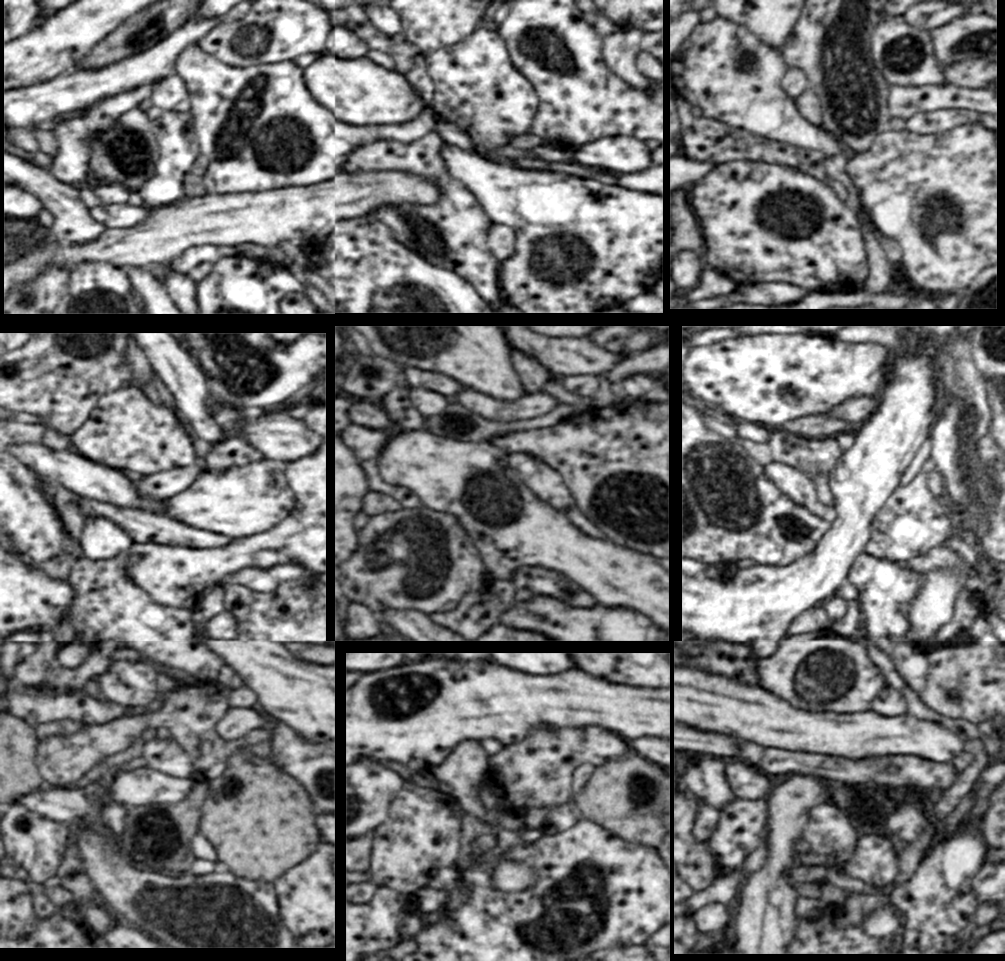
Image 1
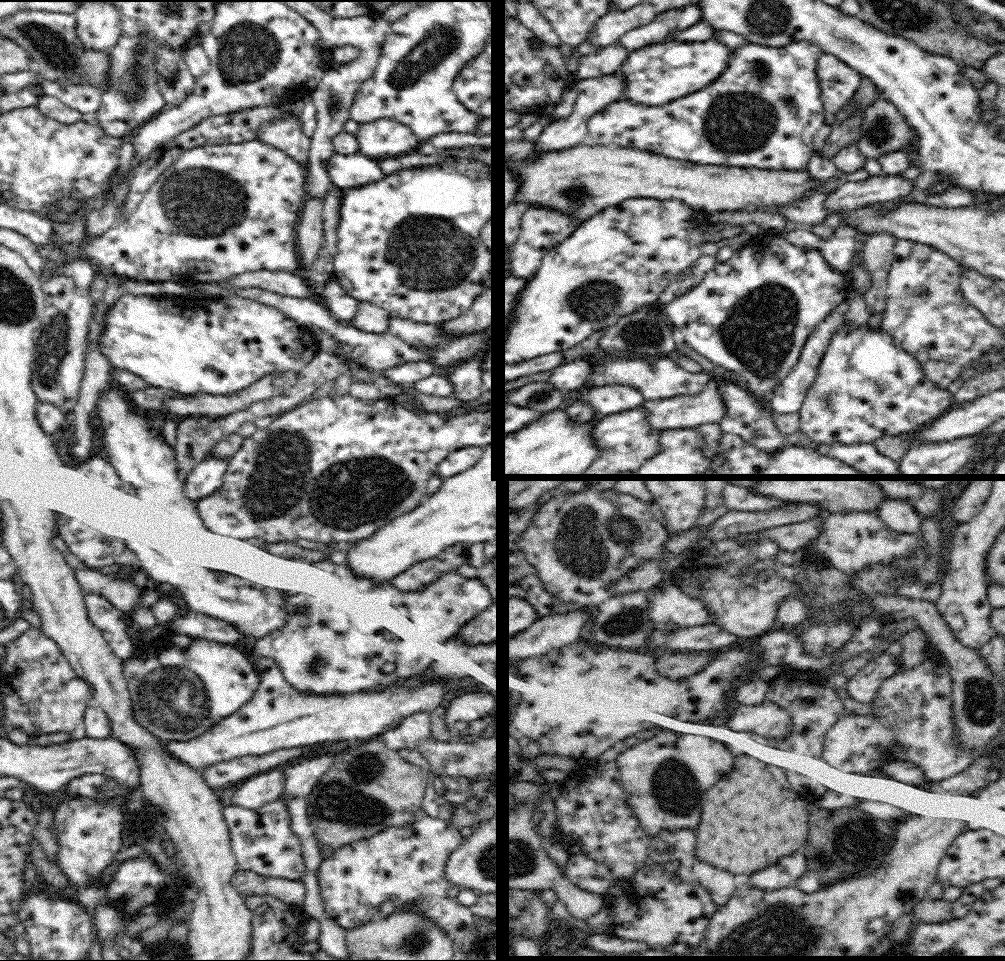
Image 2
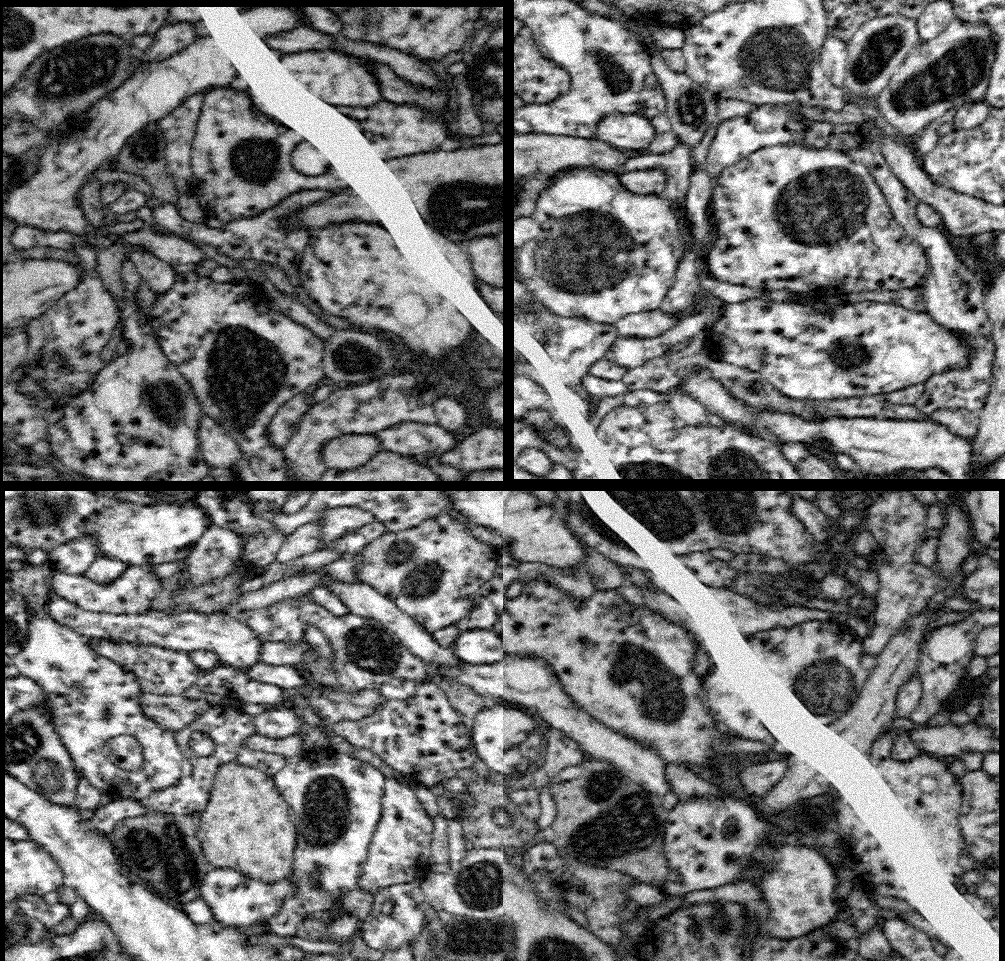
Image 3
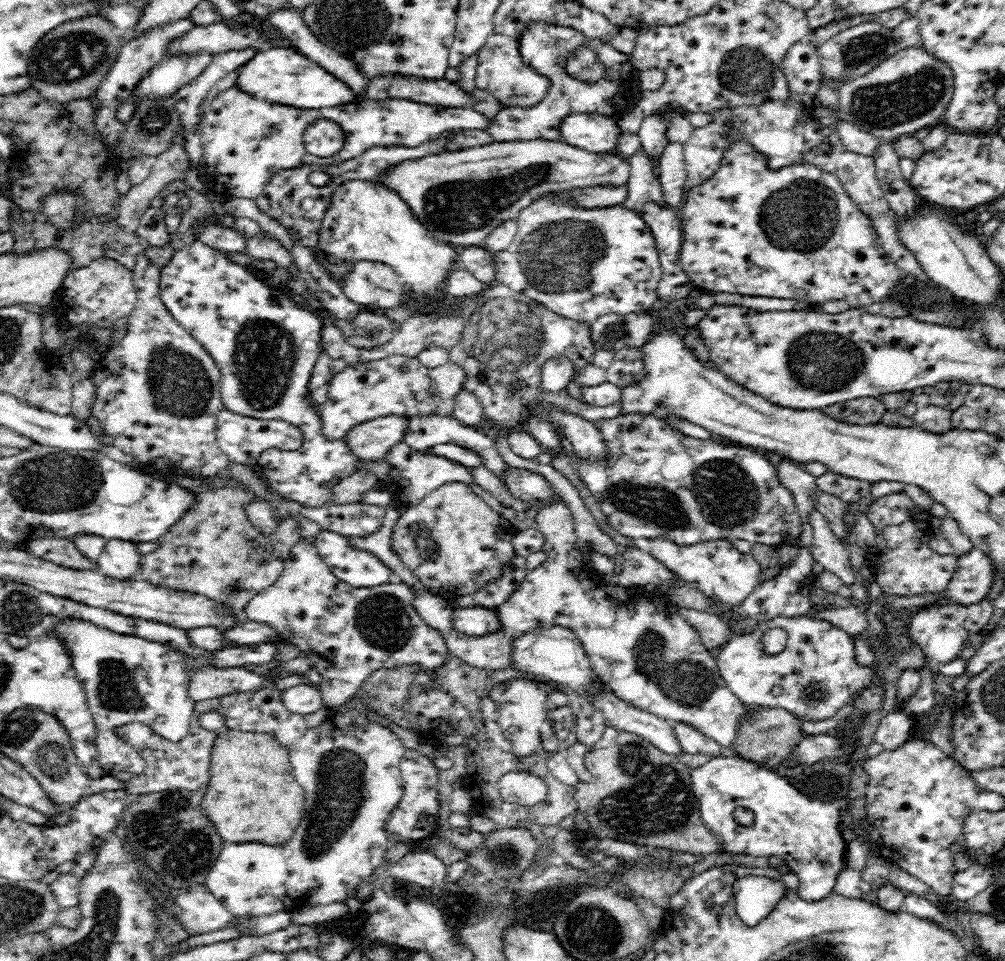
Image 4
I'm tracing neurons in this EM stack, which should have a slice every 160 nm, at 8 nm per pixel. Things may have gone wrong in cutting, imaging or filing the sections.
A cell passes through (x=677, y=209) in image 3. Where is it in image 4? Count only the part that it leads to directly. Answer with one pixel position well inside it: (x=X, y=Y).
(x=652, y=135)

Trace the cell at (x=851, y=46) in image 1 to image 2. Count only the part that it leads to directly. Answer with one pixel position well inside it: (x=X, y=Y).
(x=152, y=13)

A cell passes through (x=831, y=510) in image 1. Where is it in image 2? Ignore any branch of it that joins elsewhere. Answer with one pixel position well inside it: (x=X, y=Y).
(x=203, y=478)

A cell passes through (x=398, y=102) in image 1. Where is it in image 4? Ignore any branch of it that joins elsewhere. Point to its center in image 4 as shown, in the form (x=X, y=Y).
(x=281, y=76)

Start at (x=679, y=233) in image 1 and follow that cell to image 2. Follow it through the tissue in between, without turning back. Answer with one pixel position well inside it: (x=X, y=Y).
(x=335, y=90)

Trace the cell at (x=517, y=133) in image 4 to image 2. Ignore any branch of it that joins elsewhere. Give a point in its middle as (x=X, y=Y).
(x=412, y=84)

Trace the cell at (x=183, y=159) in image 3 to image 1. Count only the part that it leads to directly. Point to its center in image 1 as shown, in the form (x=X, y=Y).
(x=171, y=93)

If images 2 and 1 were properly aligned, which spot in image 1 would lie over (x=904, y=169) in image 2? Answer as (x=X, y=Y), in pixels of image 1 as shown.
(x=116, y=196)

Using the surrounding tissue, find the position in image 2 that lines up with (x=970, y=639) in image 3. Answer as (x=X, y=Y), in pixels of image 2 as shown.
(x=26, y=654)

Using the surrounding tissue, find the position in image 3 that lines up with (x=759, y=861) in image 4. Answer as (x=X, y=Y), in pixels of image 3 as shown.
(x=730, y=889)

